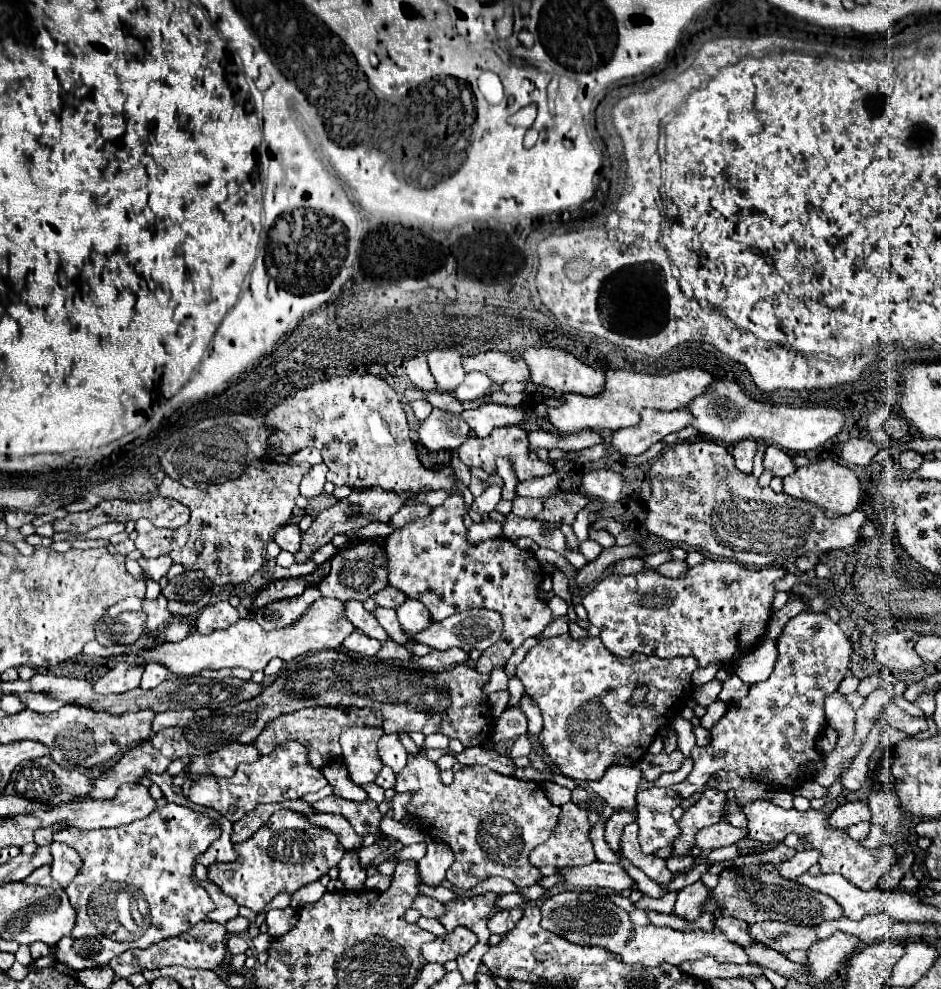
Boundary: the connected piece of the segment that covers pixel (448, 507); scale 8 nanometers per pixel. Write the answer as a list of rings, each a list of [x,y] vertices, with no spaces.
[[[461,494],[449,496],[441,506],[433,508],[429,516],[393,532],[385,542],[385,550],[391,560],[391,586],[407,592],[409,598],[421,600],[429,608],[433,620],[439,622],[469,608],[491,608],[501,612],[505,630],[499,641],[477,660],[477,670],[489,676],[493,668],[505,666],[509,656],[527,638],[539,636],[553,620],[553,614],[547,602],[537,596],[543,568],[535,560],[535,554],[531,550],[521,550],[501,536],[475,546],[469,544],[465,540],[467,528],[463,522],[466,508]]]

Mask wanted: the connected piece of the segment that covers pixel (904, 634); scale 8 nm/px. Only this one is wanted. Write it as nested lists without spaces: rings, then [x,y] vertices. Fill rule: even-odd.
[[[913,630],[887,632],[887,636],[883,636],[883,640],[879,640],[879,644],[875,646],[875,656],[883,666],[897,674],[915,672],[923,664],[913,648],[917,638],[919,634]]]

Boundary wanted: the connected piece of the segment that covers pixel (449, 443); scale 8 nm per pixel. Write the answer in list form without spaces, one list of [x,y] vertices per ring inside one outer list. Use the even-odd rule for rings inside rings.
[[[437,408],[421,422],[417,432],[419,442],[429,452],[459,448],[459,444],[463,444],[463,440],[469,436],[469,428],[465,420],[461,420],[461,414],[451,414]]]

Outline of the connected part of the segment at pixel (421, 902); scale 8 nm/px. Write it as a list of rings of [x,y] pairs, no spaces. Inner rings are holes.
[[[417,896],[413,908],[417,908],[427,918],[441,918],[447,912],[443,902],[439,902],[435,898],[429,898],[429,896]]]

